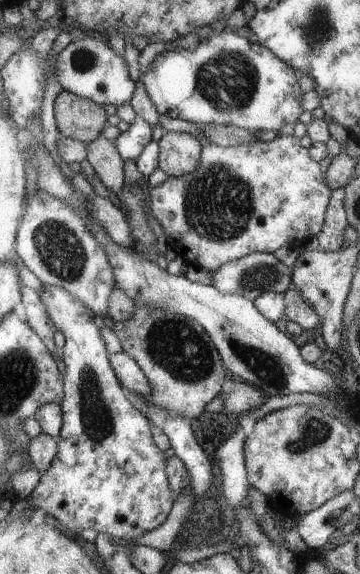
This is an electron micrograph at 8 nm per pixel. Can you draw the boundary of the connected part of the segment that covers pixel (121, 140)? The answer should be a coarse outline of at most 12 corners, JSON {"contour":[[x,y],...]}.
{"contour":[[135,115],[115,140],[123,162],[135,161],[149,145],[151,126]]}

